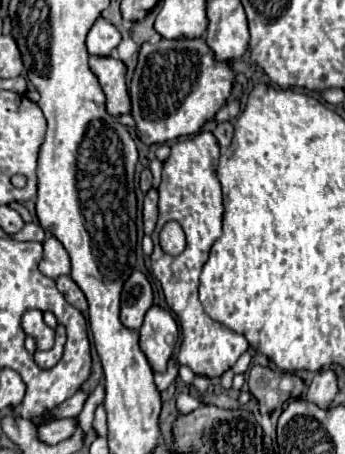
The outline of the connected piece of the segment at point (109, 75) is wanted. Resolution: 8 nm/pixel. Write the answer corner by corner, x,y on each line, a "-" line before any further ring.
90,56
90,68
98,76
106,94
106,110
112,116
130,114
130,98
126,90
126,64
112,56

